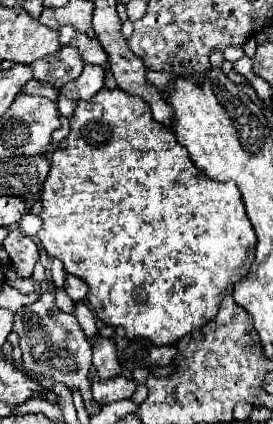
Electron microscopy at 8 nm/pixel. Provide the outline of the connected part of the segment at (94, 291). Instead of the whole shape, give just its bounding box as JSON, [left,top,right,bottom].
[37,88,257,346]

